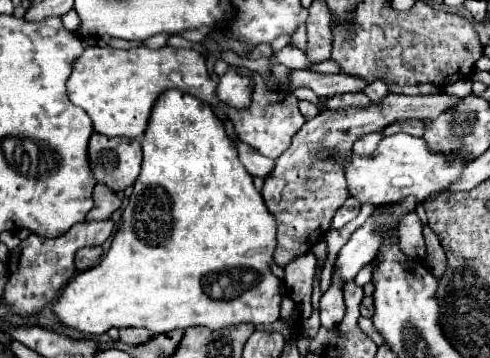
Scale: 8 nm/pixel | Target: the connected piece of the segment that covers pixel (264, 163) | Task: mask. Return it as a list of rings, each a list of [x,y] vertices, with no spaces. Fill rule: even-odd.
[[[233,140],[233,146],[237,148],[237,154],[239,154],[239,160],[241,164],[247,168],[247,172],[251,176],[261,176],[265,178],[271,170],[273,170],[273,160],[271,158],[265,158],[263,154],[259,154],[257,150],[253,150],[249,144],[241,142],[241,140]]]

